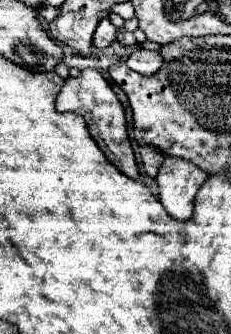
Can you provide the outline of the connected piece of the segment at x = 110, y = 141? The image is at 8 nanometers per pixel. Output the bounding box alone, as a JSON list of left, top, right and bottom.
[56,70,138,180]

